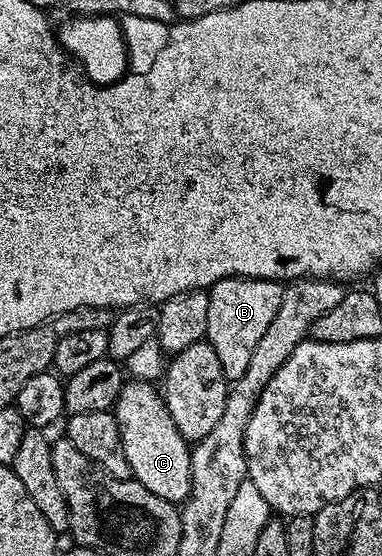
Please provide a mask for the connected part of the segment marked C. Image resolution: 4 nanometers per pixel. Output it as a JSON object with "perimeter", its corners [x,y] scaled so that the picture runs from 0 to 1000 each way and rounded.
{"perimeter":[[[343,680],[322,687],[314,714],[293,734],[319,781],[325,822],[335,822],[340,853],[377,879],[429,894],[458,908],[487,903],[497,890],[503,844],[497,842],[500,799],[461,772],[450,743],[440,743],[421,701],[401,687]]]}

